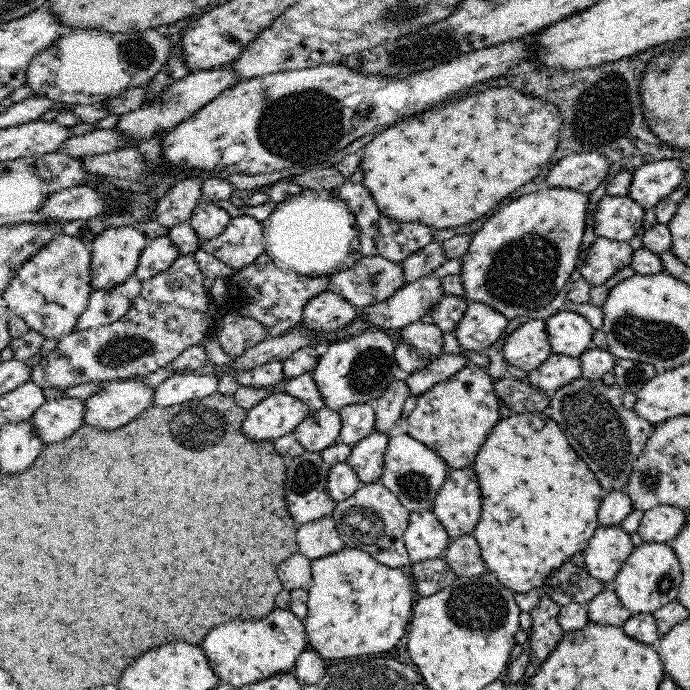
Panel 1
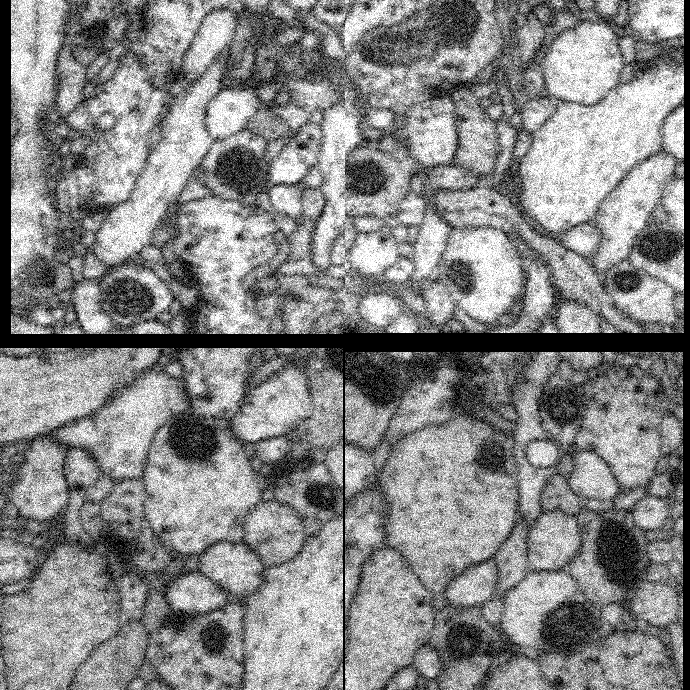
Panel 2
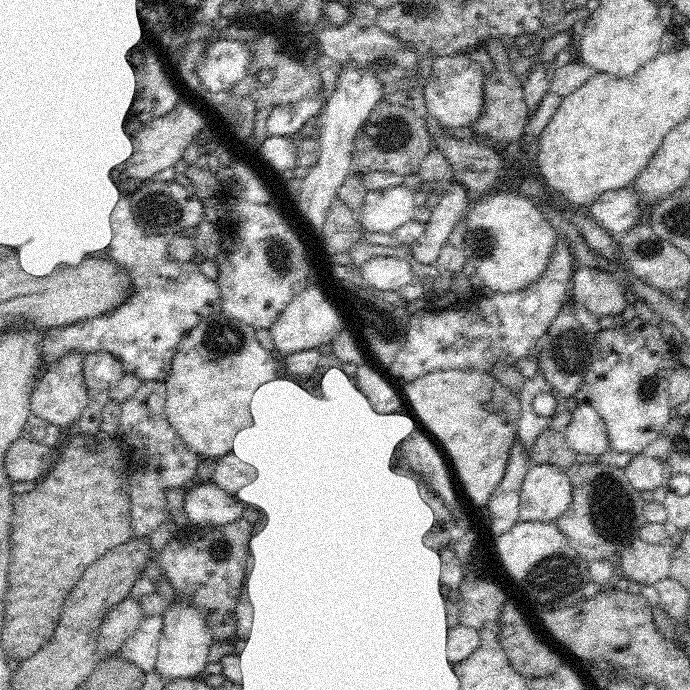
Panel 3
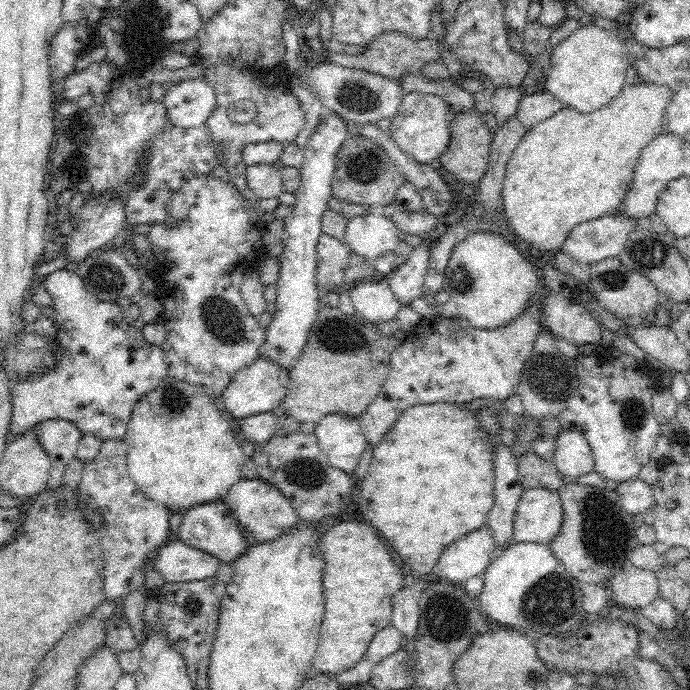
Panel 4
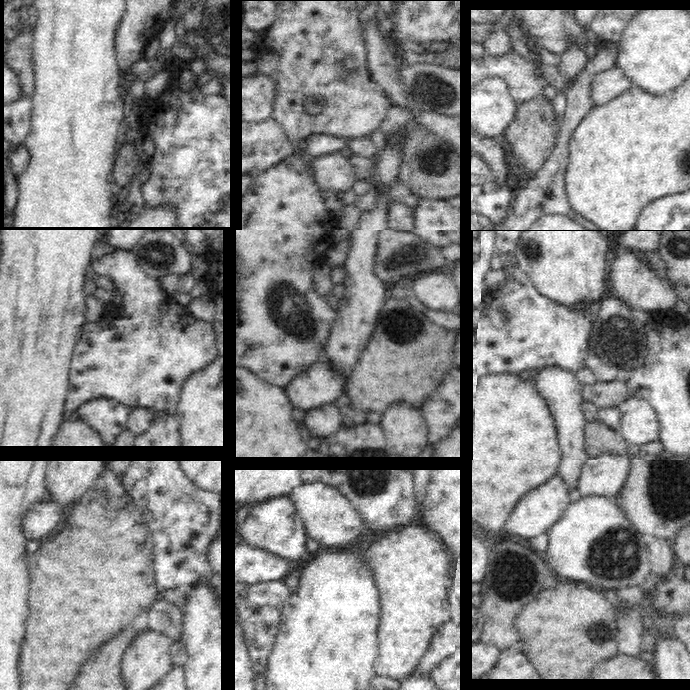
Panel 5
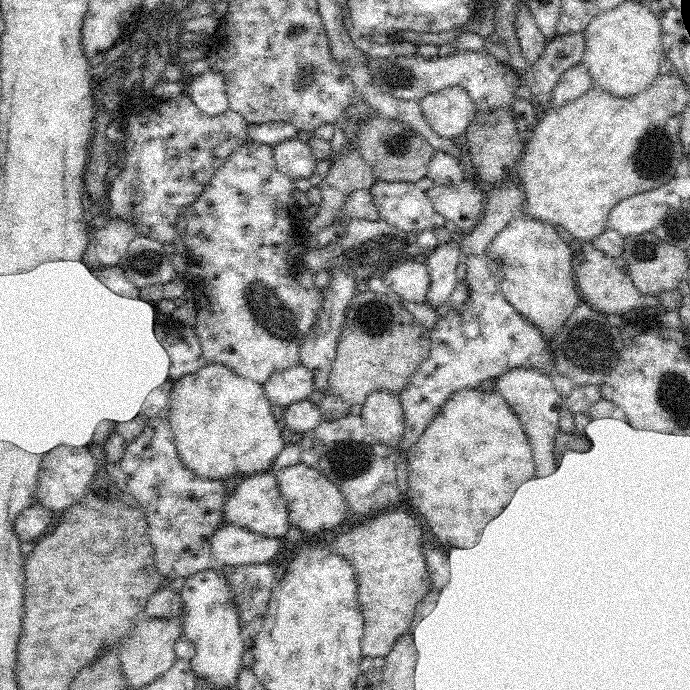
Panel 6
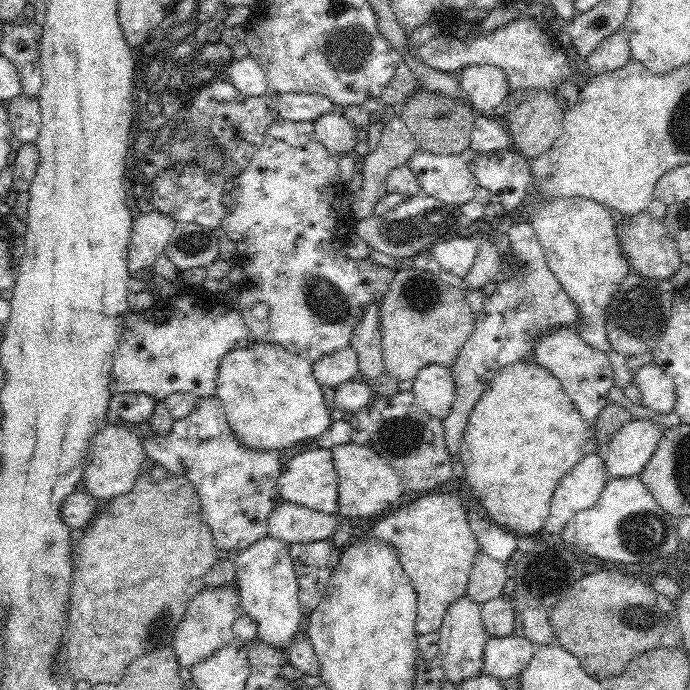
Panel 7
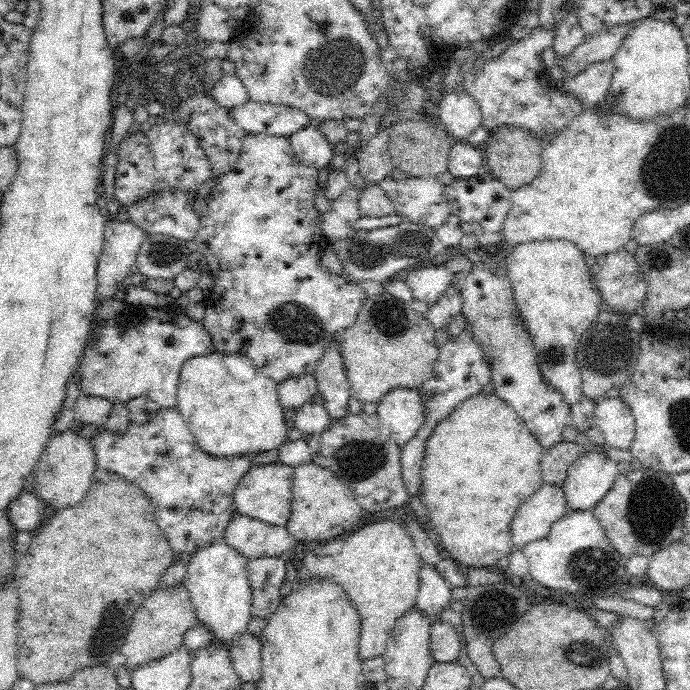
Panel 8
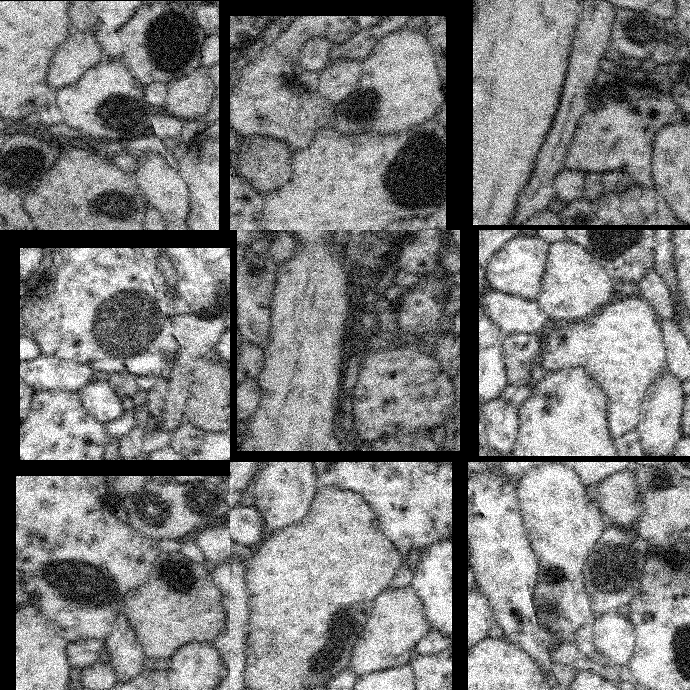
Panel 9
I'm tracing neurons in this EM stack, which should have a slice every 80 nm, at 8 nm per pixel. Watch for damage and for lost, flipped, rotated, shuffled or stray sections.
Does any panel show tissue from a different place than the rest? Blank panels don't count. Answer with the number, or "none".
1

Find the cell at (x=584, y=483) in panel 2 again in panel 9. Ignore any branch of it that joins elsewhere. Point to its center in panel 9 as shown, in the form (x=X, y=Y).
(x=614, y=633)

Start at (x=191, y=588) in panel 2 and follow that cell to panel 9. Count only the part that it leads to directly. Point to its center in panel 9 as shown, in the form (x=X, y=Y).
(x=514, y=315)

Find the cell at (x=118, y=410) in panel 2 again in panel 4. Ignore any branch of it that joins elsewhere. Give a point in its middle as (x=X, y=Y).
(x=103, y=366)

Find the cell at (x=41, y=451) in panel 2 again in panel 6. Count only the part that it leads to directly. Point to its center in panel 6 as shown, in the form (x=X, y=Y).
(x=67, y=467)

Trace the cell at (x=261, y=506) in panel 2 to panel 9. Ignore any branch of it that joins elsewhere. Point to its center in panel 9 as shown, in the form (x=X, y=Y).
(x=576, y=286)

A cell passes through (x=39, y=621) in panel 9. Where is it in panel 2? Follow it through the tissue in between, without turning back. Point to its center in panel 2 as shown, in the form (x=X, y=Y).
(x=199, y=483)

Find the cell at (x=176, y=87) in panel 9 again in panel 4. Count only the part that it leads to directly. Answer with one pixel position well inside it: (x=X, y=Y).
(x=630, y=588)

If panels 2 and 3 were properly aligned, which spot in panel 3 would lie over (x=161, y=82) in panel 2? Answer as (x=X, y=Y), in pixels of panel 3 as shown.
(x=170, y=26)

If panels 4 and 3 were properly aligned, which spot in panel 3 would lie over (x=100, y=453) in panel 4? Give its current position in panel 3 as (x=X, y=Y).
(x=138, y=389)

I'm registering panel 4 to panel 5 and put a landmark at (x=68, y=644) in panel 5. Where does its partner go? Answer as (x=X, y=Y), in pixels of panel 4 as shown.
(x=19, y=652)

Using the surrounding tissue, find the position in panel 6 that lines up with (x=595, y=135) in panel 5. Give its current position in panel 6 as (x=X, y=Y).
(x=560, y=133)

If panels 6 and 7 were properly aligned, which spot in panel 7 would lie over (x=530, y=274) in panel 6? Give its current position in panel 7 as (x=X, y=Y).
(x=577, y=245)

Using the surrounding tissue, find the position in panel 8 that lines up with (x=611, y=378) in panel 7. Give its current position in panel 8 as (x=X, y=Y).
(x=575, y=414)

